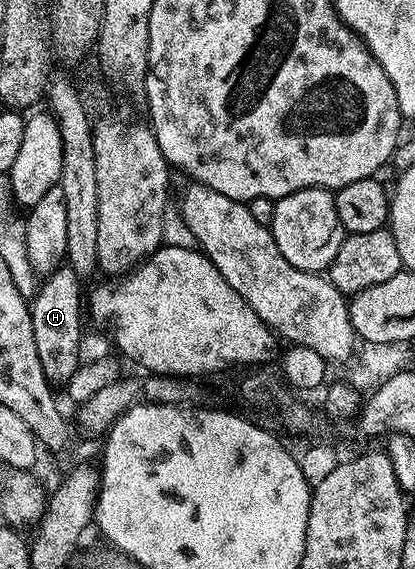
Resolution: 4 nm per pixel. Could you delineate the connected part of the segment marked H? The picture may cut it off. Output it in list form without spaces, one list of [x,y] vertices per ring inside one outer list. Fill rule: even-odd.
[[[63,264],[48,275],[44,282],[45,284],[40,288],[35,300],[32,299],[30,303],[34,340],[44,375],[53,382],[59,377],[59,382],[64,384],[81,365],[81,359],[79,359],[81,354],[81,310],[83,314],[83,290],[81,294],[79,284],[81,278],[68,264]]]

